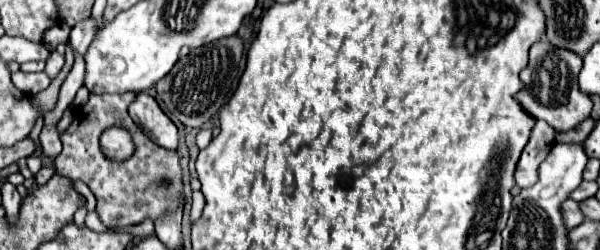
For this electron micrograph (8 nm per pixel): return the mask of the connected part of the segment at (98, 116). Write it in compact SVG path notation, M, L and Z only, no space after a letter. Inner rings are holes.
M134 92L124 94L90 94L90 100L82 112L76 112L72 124L62 134L62 151L57 156L57 174L68 180L82 180L94 192L98 204L98 216L106 228L134 226L144 220L156 222L166 214L184 206L184 184L180 158L174 150L164 150L152 142L140 126L130 118L128 106L136 98ZM92 106L92 110L90 110ZM108 126L122 126L132 132L136 152L122 164L112 164L104 158L98 138Z

